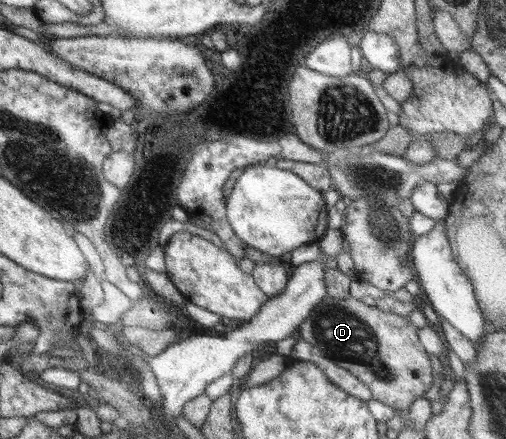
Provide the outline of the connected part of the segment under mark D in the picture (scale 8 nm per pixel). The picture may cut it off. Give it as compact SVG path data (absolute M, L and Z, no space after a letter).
M351 296L345 299L325 297L299 325L303 340L318 347L325 357L363 382L371 390L373 399L397 411L409 409L433 383L429 355L425 353L418 333L419 328L407 317L367 307Z

